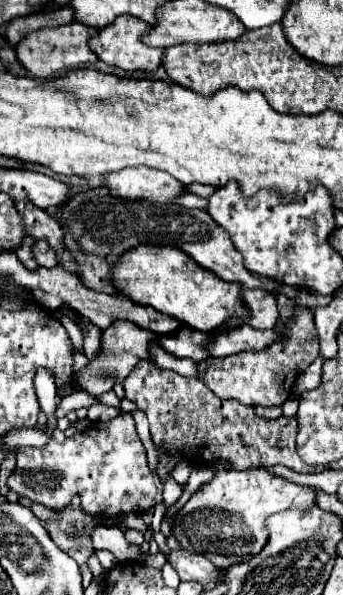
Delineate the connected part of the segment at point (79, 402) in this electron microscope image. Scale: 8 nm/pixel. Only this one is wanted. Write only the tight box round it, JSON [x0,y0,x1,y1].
[56,390,99,417]

